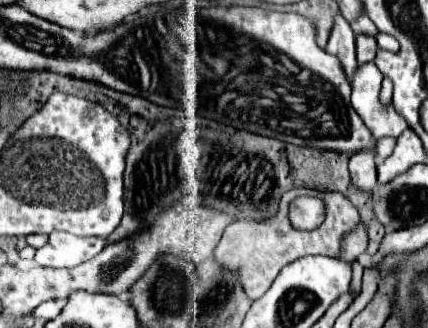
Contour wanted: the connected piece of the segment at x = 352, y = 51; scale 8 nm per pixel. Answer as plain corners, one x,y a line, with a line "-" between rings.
338,16
334,22
334,30
330,34
326,52
336,56
340,60
340,66
348,78
348,82
354,80
354,72
358,70
358,62
356,62
356,48
354,48
354,32
350,28
350,24

